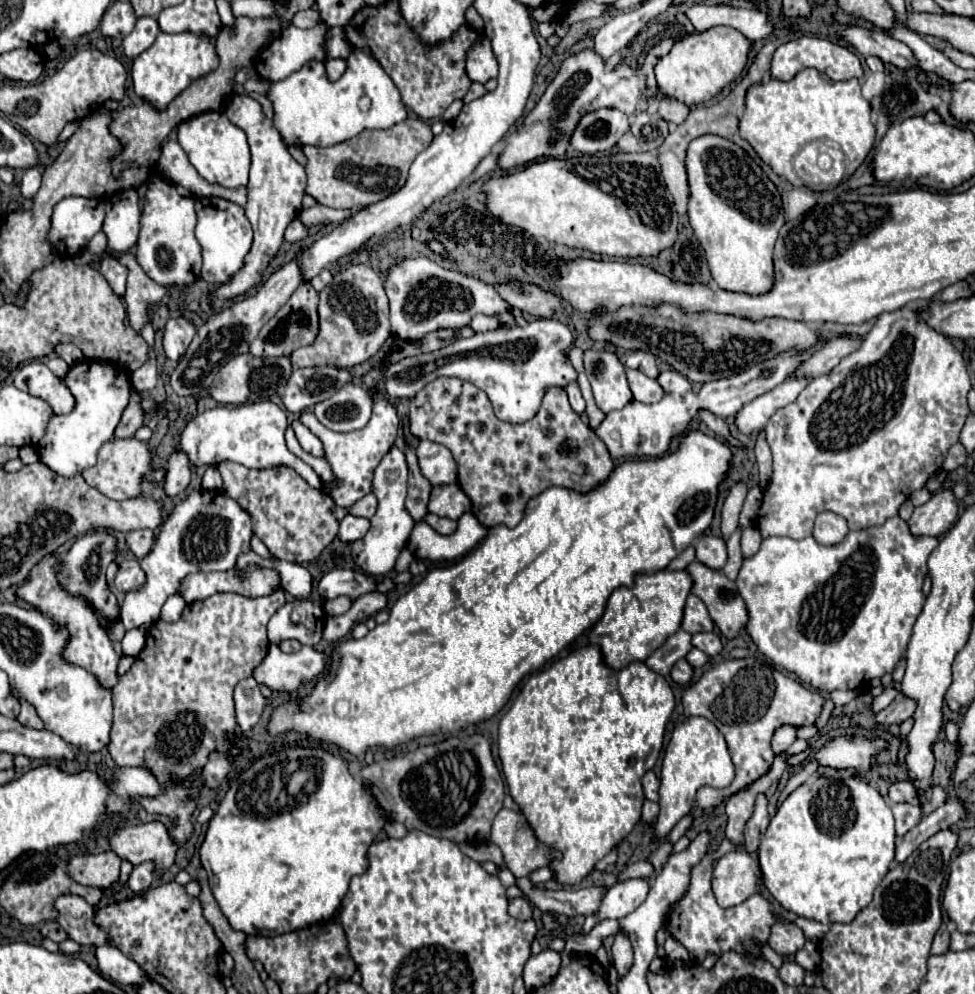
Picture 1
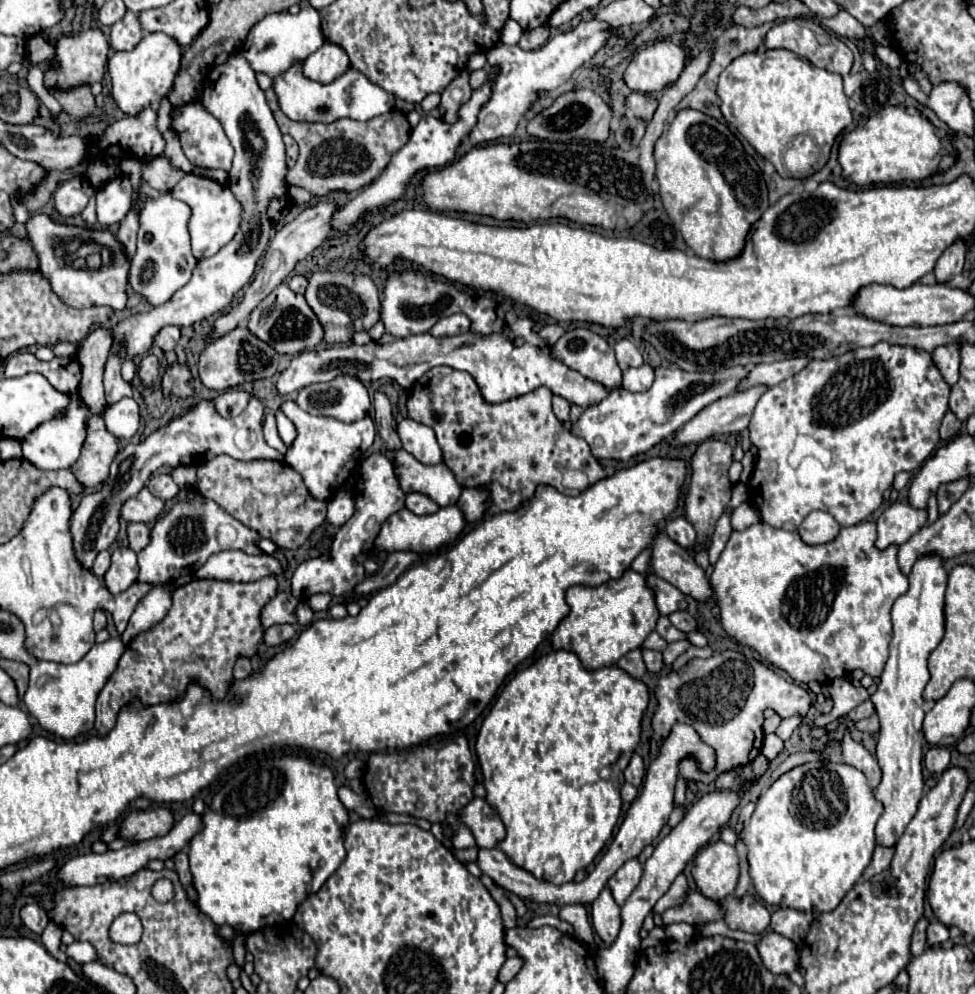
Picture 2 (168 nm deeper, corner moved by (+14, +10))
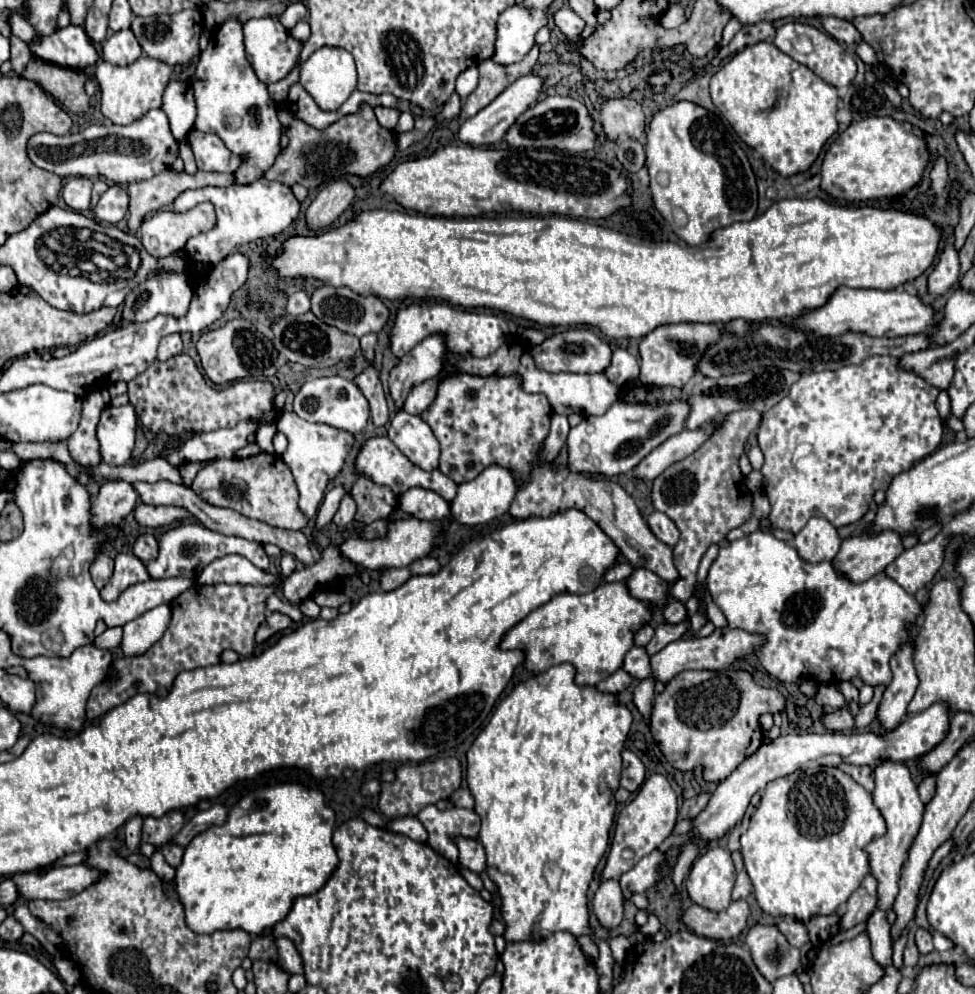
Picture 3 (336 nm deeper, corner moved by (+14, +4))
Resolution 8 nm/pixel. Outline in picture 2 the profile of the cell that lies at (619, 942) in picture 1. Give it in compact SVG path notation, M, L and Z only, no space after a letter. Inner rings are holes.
M603 889L601 895L591 905L591 919L597 935L611 945L617 939L621 917L619 917L619 905L613 901L613 895L609 889Z

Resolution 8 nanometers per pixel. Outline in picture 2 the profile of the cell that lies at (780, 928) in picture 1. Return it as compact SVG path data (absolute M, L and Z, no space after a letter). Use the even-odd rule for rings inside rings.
M745 895L743 899L725 897L721 903L725 905L725 923L729 929L747 933L765 933L769 929L771 911L753 895Z

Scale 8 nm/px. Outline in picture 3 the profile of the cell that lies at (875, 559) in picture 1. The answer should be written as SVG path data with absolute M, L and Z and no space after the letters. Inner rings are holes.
M755 531L721 547L705 583L711 599L727 617L729 627L763 633L767 637L767 643L757 651L757 657L767 673L783 683L793 683L801 675L809 675L817 683L841 683L857 677L865 685L887 687L893 677L889 661L901 645L907 643L911 635L909 627L915 625L921 615L921 601L885 573L855 585L839 575L829 561L811 565L797 555L795 547L765 531Z

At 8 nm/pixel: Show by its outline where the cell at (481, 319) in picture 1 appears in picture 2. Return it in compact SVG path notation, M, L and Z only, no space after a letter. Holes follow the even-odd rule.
M455 313L455 315L449 315L449 317L443 317L441 321L437 321L431 329L431 333L435 337L441 337L441 335L457 335L457 333L465 333L469 331L471 327L471 321L465 313Z

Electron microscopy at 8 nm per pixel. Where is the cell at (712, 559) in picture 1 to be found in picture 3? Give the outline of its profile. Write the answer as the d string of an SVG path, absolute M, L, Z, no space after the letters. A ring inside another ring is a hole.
M653 511L649 517L647 517L647 525L649 529L653 531L653 535L663 541L665 545L673 547L677 541L679 541L679 529L675 527L675 523L665 515L665 513L659 513L659 511Z

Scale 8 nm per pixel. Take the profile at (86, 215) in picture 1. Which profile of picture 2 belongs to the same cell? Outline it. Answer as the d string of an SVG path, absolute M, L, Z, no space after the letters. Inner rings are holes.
M85 177L65 181L59 185L59 189L53 195L55 211L61 217L75 217L87 207L91 197L93 197L93 187Z

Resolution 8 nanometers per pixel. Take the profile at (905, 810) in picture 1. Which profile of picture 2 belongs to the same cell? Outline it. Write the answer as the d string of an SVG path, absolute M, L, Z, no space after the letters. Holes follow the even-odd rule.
M927 553L917 559L913 571L909 573L909 591L893 603L893 639L889 645L889 661L883 669L881 683L871 695L877 709L881 731L877 741L877 761L883 771L883 781L875 789L875 799L885 807L877 821L875 835L877 843L891 847L903 835L903 829L913 819L917 805L921 801L925 781L923 781L923 689L929 681L927 659L933 649L945 637L945 589L947 571L943 559L935 553Z

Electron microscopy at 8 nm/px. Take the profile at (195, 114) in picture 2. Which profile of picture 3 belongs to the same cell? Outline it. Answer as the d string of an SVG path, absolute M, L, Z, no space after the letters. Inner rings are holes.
M193 129L187 135L189 145L193 147L197 167L201 171L219 171L219 173L235 173L243 159L231 153L225 143L213 133L201 133Z

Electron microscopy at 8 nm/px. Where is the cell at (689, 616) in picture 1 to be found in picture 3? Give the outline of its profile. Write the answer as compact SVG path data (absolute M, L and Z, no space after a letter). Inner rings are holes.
M633 569L629 579L625 579L625 585L629 593L645 603L655 603L663 607L667 603L667 589L669 583L665 583L659 575L655 575L649 569Z

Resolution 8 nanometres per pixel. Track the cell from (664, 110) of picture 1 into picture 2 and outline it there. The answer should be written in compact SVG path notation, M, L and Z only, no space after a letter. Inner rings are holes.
M631 93L627 97L627 109L631 109L637 117L641 117L645 121L651 121L657 105L659 105L657 99L647 93Z

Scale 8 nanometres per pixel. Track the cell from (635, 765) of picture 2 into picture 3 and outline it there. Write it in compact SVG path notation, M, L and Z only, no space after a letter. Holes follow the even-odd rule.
M623 749L621 753L623 757L623 773L621 773L621 787L625 787L627 791L637 791L645 779L645 767L641 763L641 759L629 751L629 749Z

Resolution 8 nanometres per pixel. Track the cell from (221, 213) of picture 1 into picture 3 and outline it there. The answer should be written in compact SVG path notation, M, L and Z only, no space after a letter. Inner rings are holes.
M263 177L257 179L257 183L249 183L249 185L233 183L229 187L205 187L205 189L185 191L175 199L175 211L179 211L179 213L189 211L201 201L213 203L215 213L217 213L217 225L207 233L199 233L199 235L191 237L185 245L185 253L191 261L209 263L209 265L217 265L235 247L239 247L243 243L273 237L273 235L285 231L299 215L299 201L295 199L291 187L285 183L267 181Z

